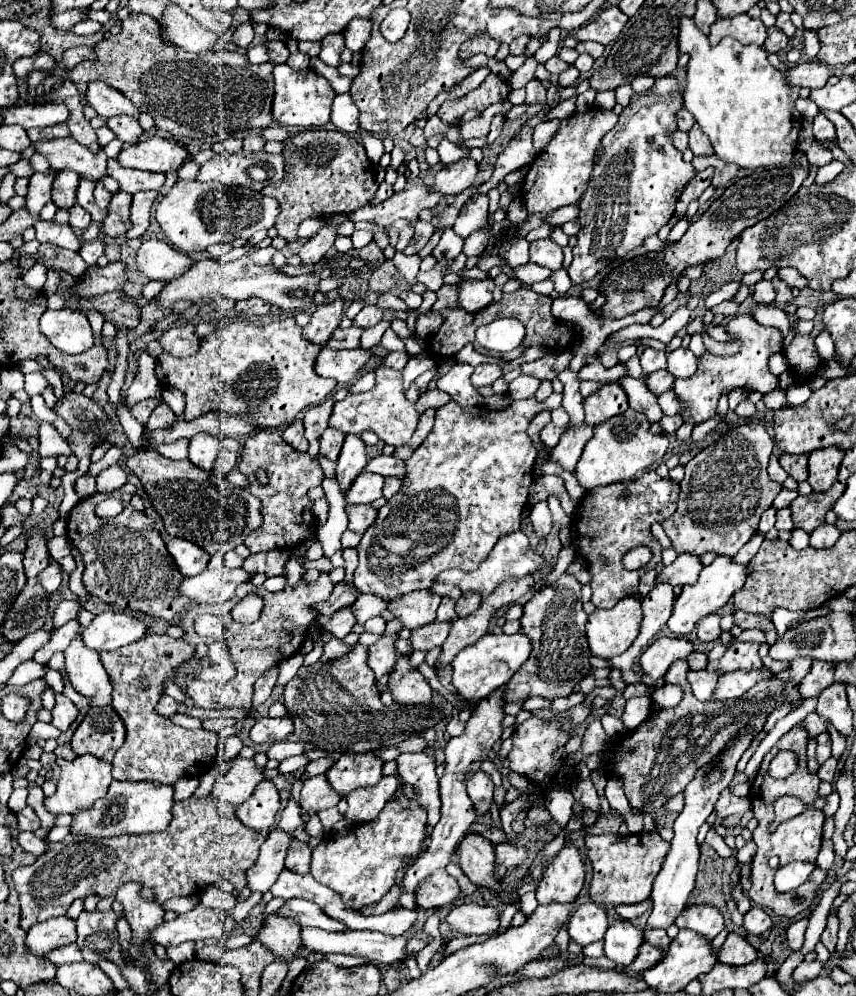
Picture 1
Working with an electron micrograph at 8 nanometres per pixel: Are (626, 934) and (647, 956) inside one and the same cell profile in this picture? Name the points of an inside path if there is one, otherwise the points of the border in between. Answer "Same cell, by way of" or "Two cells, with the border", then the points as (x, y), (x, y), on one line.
Two cells, with the border (620, 967), (628, 966), (628, 963), (631, 963), (632, 959), (636, 958), (639, 948), (641, 944), (644, 944), (644, 941)

